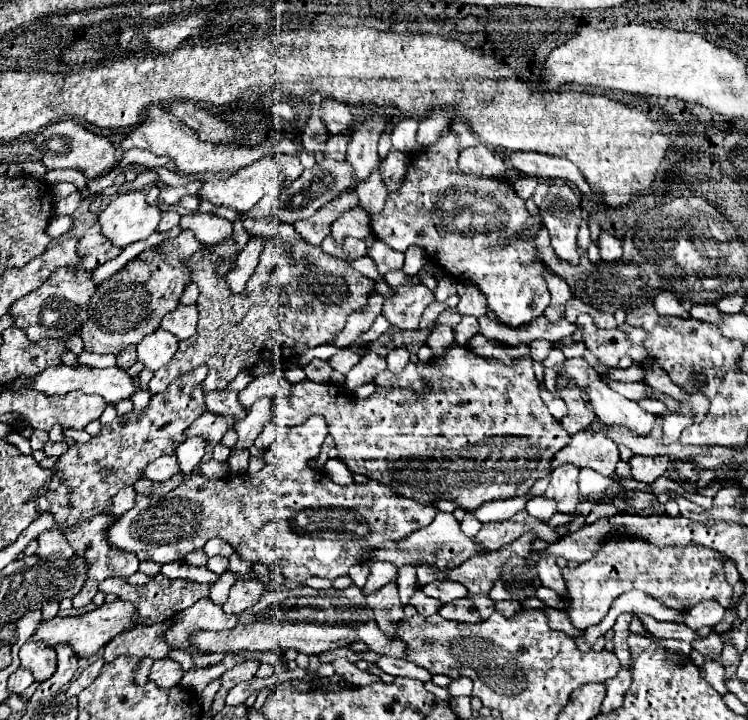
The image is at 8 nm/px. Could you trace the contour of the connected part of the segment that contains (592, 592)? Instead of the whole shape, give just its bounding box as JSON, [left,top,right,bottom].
[561,537,732,631]

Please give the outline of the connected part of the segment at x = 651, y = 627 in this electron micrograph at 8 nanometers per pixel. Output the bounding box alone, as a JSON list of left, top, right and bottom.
[638,615,698,643]

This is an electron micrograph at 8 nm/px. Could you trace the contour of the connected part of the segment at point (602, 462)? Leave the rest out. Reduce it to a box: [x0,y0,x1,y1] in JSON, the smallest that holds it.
[552,431,618,475]

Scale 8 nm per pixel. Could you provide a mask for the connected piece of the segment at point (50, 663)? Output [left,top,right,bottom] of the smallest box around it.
[18,641,56,683]

